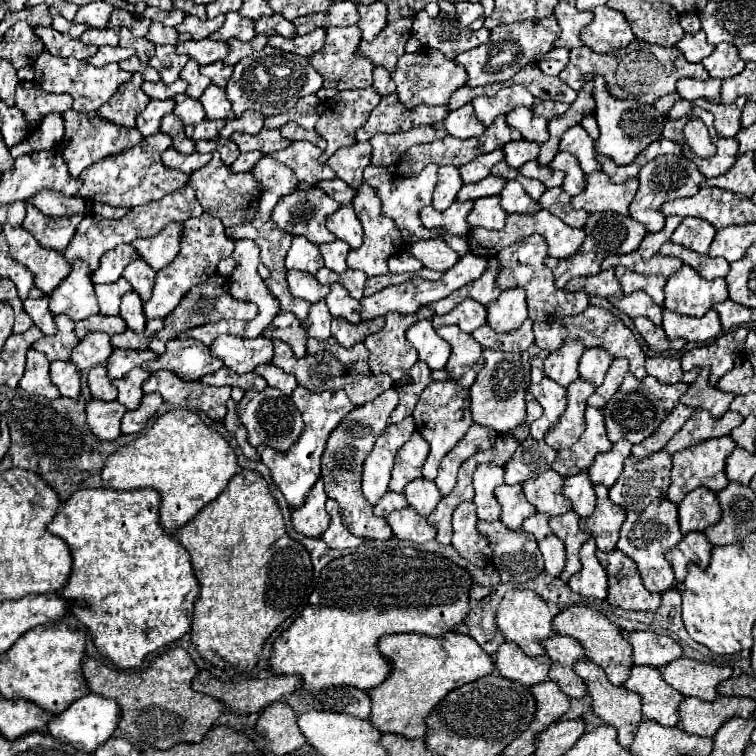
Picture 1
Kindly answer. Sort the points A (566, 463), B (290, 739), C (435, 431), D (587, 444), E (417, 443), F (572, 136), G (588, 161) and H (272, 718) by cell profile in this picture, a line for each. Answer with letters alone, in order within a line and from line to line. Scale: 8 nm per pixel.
A D
B H
C
E
F G

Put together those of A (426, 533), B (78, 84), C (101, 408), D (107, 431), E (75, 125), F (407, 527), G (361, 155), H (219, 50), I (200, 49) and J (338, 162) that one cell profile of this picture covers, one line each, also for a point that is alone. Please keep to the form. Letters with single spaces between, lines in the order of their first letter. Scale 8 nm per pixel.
A F
B
C D
E
G J
H I

